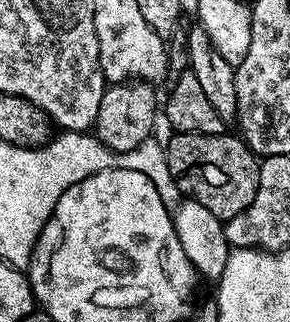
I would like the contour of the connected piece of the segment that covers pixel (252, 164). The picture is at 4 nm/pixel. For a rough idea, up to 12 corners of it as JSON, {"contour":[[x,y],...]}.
{"contour":[[174,132],[183,197],[220,221],[256,198],[259,157],[237,135]]}

